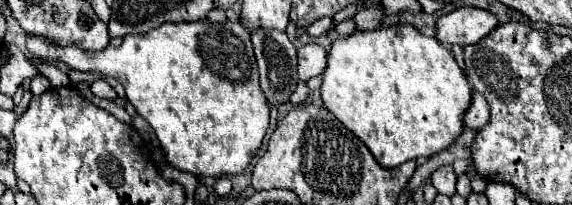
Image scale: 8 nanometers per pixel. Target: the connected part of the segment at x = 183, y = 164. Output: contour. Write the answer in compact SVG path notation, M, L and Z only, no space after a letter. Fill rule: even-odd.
M240 18L226 20L222 24L208 20L166 22L146 34L126 36L118 48L104 48L96 54L84 52L84 48L58 46L56 42L36 34L26 34L26 48L30 54L46 62L64 62L66 66L84 72L100 70L122 82L128 102L132 102L136 112L154 128L156 138L166 152L168 164L194 176L218 178L242 174L258 154L270 126L268 98L264 98L264 92L260 90L254 48Z

